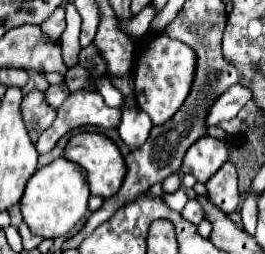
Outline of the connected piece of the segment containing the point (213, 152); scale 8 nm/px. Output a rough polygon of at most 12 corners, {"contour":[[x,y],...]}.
{"contour":[[211,135],[191,145],[183,173],[205,183],[227,161],[227,145]]}

